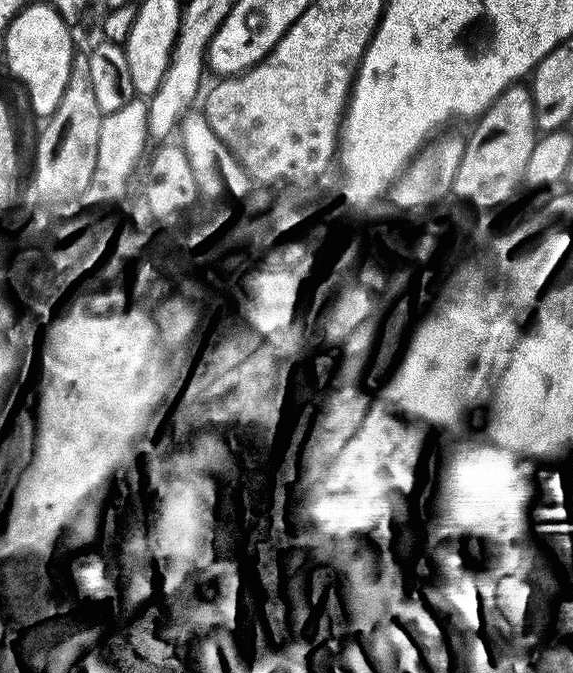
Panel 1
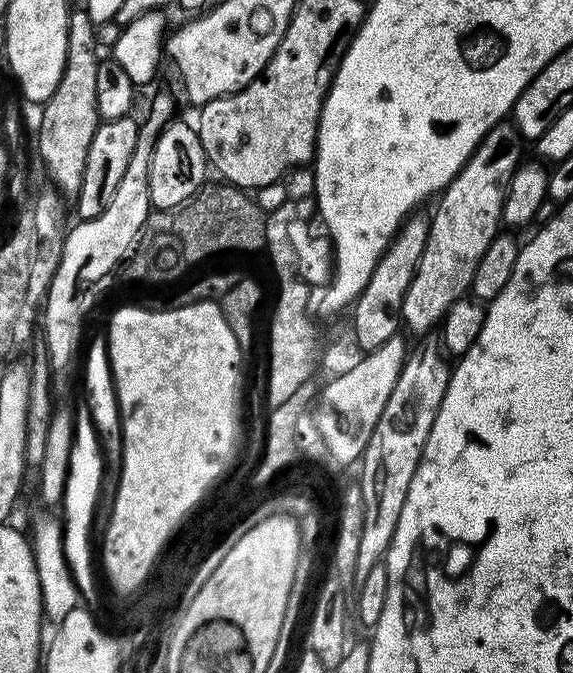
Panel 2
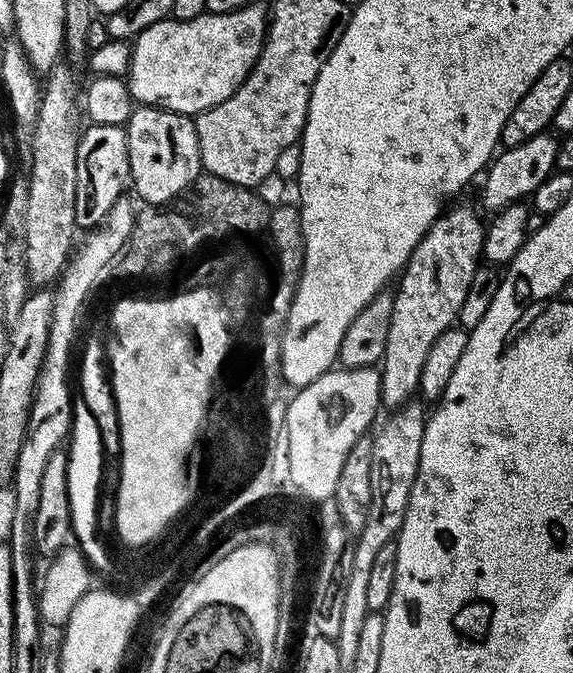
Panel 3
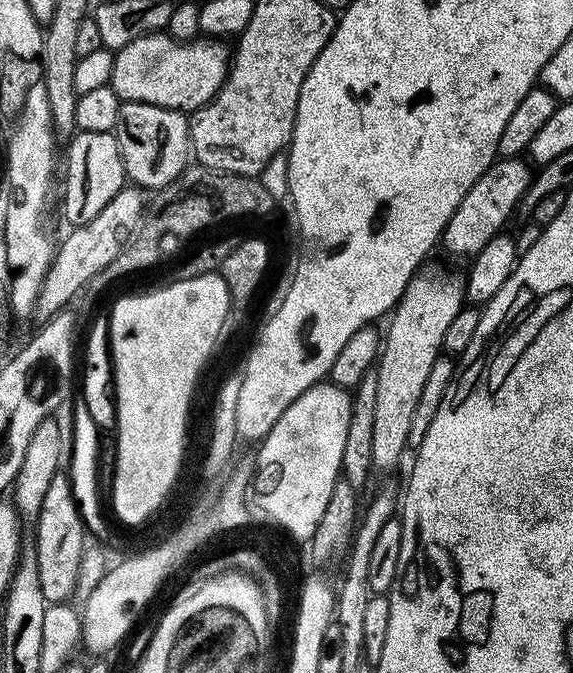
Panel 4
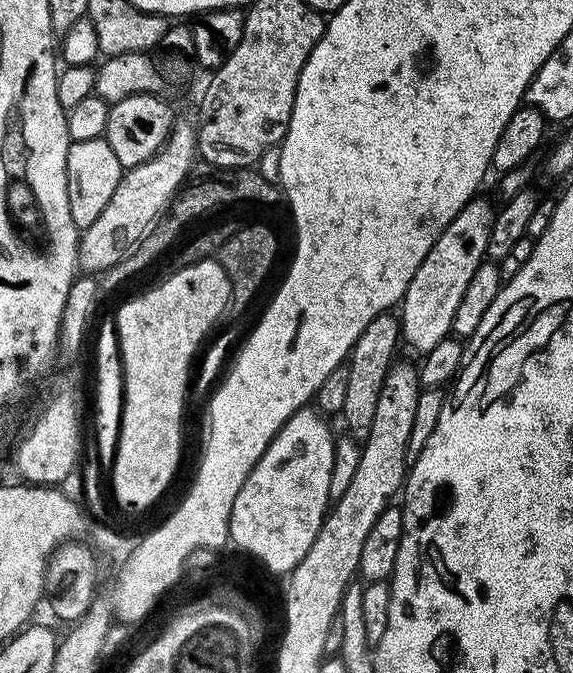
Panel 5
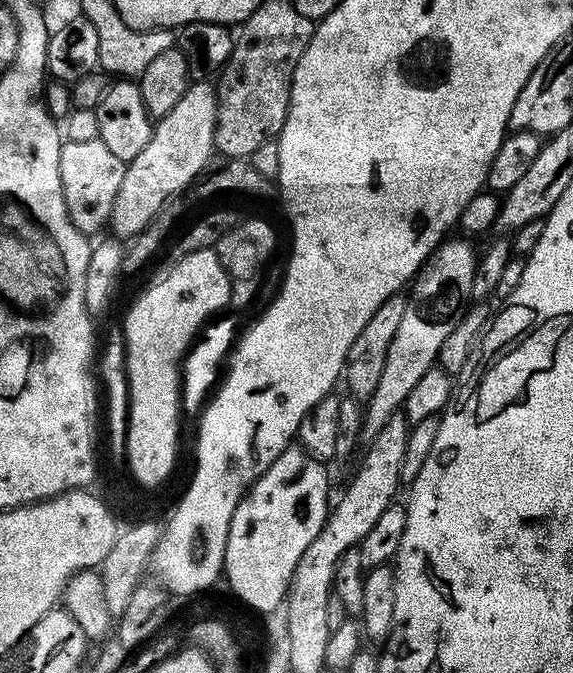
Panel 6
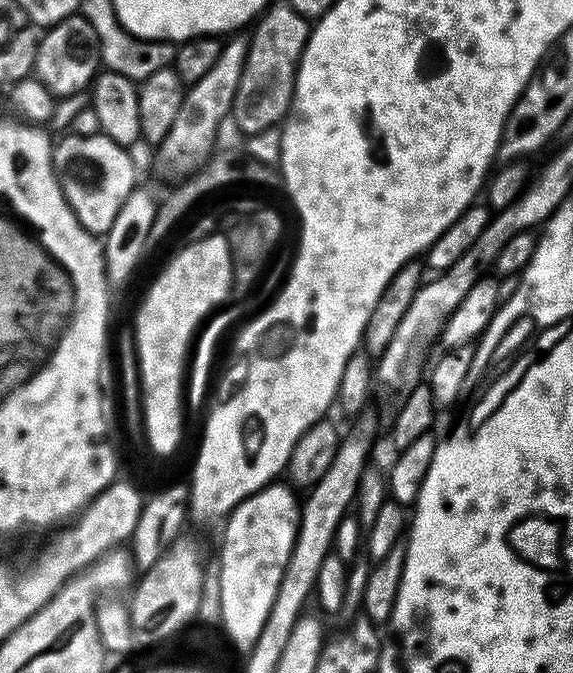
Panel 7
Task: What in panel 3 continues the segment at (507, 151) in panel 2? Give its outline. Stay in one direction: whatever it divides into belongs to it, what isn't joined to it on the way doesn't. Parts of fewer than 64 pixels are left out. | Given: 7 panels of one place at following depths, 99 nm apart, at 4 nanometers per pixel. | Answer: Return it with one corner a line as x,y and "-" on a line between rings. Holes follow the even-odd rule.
451,208
432,223
430,230
420,239
398,276
400,289
395,289
394,292
393,317
390,319
382,363
378,368
381,376
380,398
385,405
389,404
389,409
392,410
399,408
401,404
407,404
417,395
426,356
439,336
457,323
467,290
474,280
476,269
482,264
485,221
480,221
479,214
472,208

